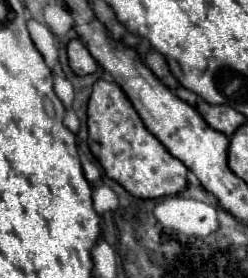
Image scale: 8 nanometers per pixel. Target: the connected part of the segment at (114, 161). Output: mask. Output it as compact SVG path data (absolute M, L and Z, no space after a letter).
M97 79L87 103L87 129L89 149L101 163L107 177L123 185L131 195L141 199L155 199L175 195L187 185L187 167L175 159L165 145L151 135L141 123L121 87L109 79Z

